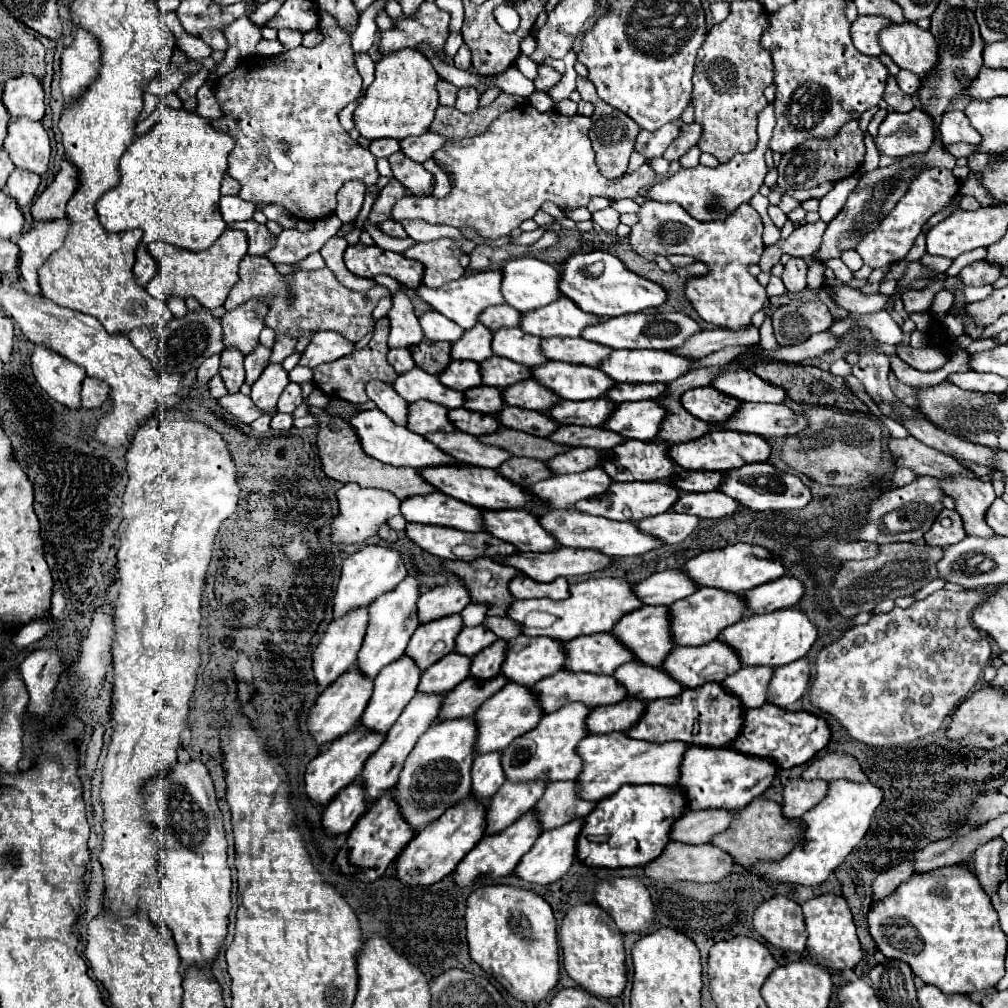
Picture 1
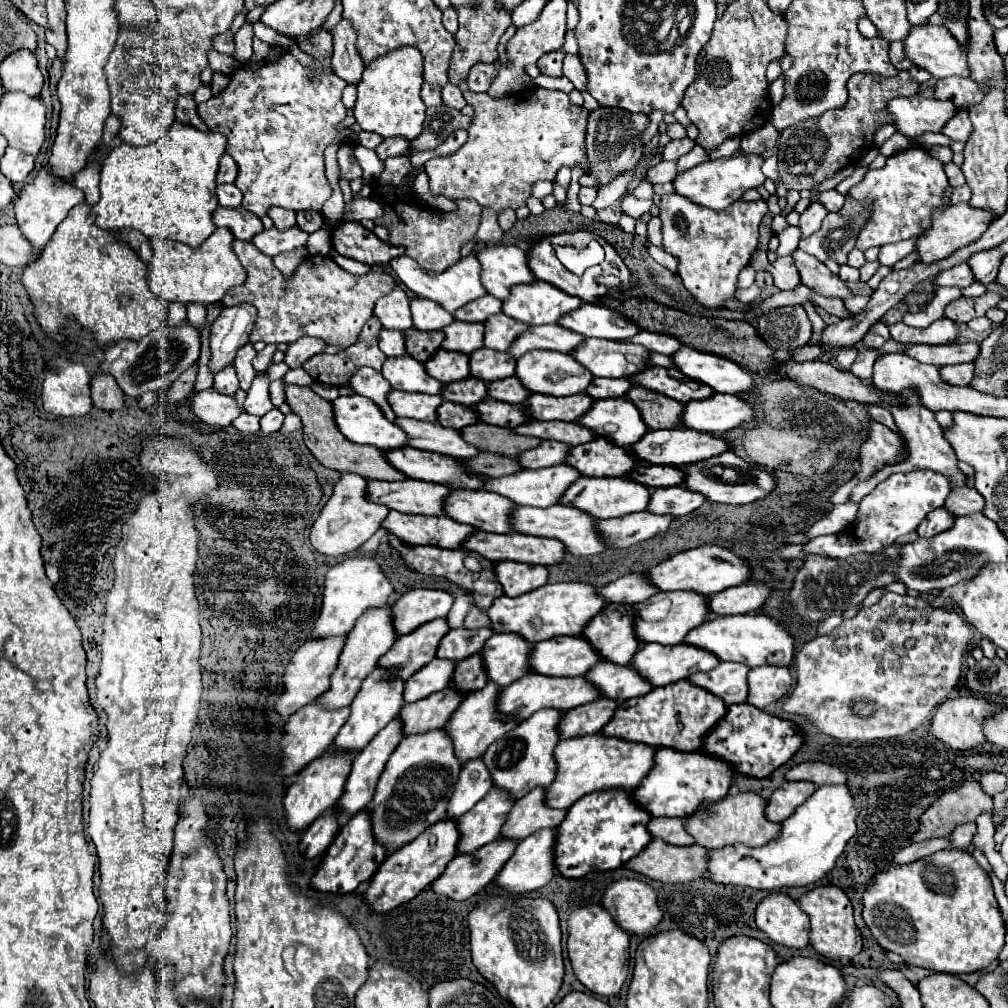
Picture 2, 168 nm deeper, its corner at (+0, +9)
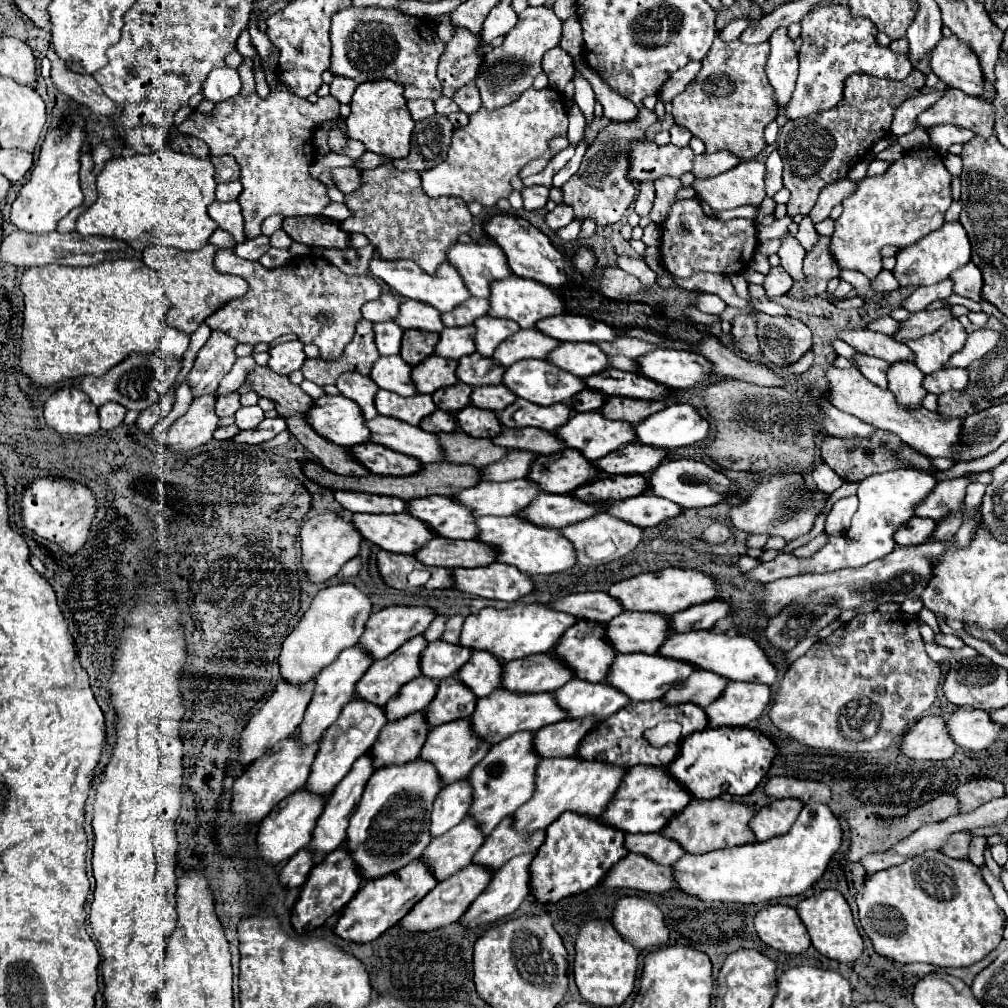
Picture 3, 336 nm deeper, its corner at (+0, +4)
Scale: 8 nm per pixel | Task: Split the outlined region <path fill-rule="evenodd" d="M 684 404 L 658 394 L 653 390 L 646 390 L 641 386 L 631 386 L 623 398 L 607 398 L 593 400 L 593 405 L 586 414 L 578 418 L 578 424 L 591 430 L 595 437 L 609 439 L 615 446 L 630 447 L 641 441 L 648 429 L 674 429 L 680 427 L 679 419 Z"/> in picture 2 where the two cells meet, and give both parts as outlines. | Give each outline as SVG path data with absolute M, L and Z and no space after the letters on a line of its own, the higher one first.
M631 386L624 398L634 404L650 430L674 429L680 427L679 419L682 415L684 404L658 394L653 390L646 390L641 386Z
M624 397L593 400L592 407L581 418L578 418L578 424L591 430L595 437L609 439L609 442L620 447L633 446L635 442L641 441L649 429L642 420L638 408Z

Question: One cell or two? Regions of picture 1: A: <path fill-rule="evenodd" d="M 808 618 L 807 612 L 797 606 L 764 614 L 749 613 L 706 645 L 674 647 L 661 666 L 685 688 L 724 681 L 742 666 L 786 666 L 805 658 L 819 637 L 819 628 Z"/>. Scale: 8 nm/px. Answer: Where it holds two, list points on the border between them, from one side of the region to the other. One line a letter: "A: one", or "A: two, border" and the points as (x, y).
A: two, border (716, 638), (727, 642), (743, 665)

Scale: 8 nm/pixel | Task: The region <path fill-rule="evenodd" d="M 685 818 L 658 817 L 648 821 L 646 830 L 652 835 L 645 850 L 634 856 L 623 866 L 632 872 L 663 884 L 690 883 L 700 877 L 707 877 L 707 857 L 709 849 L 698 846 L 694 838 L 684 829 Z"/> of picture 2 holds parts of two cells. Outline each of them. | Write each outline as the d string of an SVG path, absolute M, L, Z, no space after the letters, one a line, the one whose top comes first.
M658 817L648 821L646 830L652 838L659 838L673 846L690 846L694 838L684 829L685 818Z
M654 838L650 840L645 850L628 860L623 866L663 884L690 883L697 878L707 877L708 851L709 849L698 846L696 843L690 846L673 846L659 838Z

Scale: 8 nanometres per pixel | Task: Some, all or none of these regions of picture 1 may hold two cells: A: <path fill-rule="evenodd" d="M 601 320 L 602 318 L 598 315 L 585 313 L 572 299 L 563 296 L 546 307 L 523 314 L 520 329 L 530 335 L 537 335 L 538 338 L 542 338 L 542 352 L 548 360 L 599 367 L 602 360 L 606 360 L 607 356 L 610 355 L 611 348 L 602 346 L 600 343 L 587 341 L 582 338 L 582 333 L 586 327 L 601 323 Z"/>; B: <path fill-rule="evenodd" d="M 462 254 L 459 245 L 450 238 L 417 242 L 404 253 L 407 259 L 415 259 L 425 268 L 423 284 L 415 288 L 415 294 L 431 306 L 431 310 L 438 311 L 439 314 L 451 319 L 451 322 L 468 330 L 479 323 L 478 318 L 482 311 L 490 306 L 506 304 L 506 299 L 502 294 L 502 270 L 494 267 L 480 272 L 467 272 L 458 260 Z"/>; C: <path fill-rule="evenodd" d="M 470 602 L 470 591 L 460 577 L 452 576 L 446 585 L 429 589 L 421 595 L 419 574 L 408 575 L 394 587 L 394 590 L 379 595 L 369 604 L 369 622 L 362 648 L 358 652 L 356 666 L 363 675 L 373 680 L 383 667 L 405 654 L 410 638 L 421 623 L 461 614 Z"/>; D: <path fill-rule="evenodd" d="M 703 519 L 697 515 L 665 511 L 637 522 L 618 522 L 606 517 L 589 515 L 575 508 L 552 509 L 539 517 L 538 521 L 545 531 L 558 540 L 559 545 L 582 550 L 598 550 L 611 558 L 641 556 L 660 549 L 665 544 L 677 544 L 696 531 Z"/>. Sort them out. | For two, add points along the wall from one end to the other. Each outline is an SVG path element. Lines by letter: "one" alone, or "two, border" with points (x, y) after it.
A: two, border (581, 336), (561, 337), (542, 338)
B: two, border (466, 271), (463, 275), (444, 282), (437, 288), (423, 284)
C: two, border (421, 595), (416, 603), (420, 624)
D: two, border (637, 522), (637, 527), (640, 530), (657, 536), (664, 544)

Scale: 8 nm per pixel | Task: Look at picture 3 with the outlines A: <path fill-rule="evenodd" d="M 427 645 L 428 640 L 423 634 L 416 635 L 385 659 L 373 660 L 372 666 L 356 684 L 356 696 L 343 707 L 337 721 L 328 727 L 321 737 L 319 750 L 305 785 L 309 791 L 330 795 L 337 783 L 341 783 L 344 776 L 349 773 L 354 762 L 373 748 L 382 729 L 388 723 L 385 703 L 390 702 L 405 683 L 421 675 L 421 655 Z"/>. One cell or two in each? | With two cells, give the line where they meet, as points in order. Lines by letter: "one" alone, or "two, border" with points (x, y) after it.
A: two, border (356, 696), (360, 695), (371, 702), (384, 706)

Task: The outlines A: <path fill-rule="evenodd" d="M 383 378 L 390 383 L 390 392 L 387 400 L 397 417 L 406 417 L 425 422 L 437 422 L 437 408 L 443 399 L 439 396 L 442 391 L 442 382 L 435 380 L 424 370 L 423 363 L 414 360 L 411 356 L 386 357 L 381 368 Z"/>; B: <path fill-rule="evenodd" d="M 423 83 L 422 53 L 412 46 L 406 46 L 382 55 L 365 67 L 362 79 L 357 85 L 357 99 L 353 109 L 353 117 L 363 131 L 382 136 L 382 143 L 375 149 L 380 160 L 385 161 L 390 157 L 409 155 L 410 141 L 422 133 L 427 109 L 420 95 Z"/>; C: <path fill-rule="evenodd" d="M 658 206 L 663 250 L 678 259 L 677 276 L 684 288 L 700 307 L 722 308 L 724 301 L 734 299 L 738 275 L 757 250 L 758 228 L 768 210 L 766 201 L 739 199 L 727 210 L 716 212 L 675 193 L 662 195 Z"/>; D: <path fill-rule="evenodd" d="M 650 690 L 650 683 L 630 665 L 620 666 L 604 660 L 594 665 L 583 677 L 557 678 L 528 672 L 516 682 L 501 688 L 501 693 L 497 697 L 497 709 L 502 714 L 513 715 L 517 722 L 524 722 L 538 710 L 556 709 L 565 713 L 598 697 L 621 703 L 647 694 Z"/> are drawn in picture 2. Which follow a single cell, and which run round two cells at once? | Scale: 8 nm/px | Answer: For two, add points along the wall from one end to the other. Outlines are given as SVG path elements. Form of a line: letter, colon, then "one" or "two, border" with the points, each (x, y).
A: two, border (391, 389), (415, 392), (438, 395)
B: two, border (383, 139), (385, 137), (401, 136), (409, 141)
C: one
D: two, border (582, 677), (597, 691), (599, 696)

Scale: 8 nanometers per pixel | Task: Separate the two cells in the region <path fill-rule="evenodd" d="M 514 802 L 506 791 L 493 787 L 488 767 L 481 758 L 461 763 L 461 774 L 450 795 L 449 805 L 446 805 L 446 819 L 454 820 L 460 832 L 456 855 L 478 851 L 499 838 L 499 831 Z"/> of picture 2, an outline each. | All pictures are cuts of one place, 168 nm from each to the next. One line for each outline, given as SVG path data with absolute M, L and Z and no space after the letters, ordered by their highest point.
M481 758L461 763L461 774L446 805L446 819L456 821L486 797L493 783L488 767Z
M493 787L473 809L462 814L455 821L460 832L456 855L478 851L499 838L499 831L514 802L506 791Z

